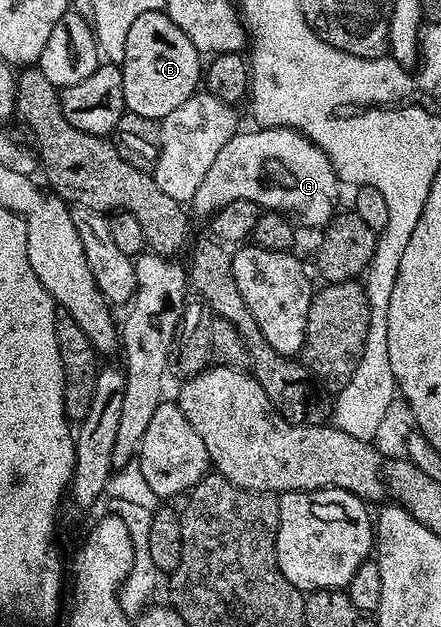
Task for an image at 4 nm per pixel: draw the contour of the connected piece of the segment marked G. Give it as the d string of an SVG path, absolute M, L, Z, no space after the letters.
M285 126L252 129L246 134L234 134L223 148L219 148L219 156L215 156L217 162L233 162L225 170L235 172L235 184L241 186L239 200L251 200L265 212L276 211L291 216L298 227L328 226L335 217L333 205L337 202L339 187L329 157L298 130L288 130Z

